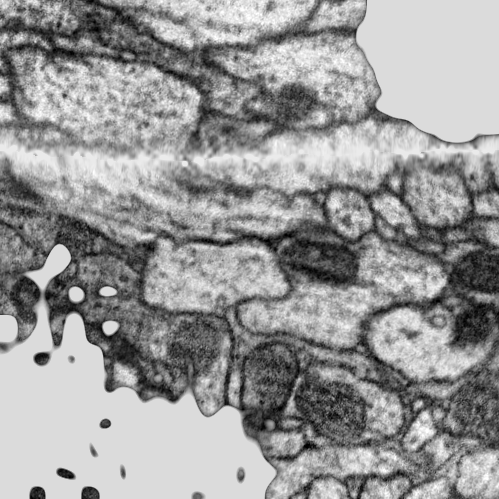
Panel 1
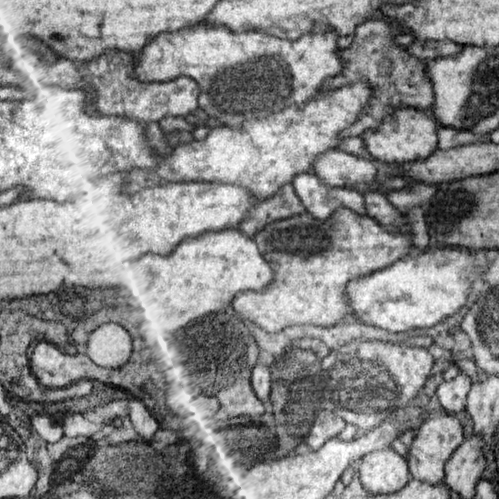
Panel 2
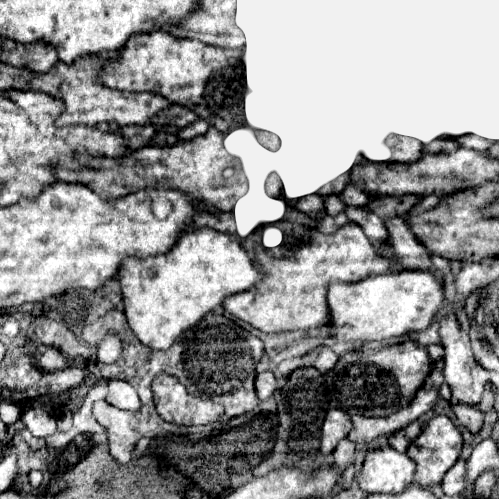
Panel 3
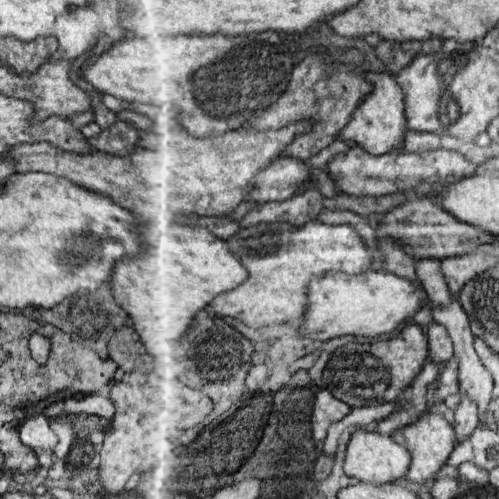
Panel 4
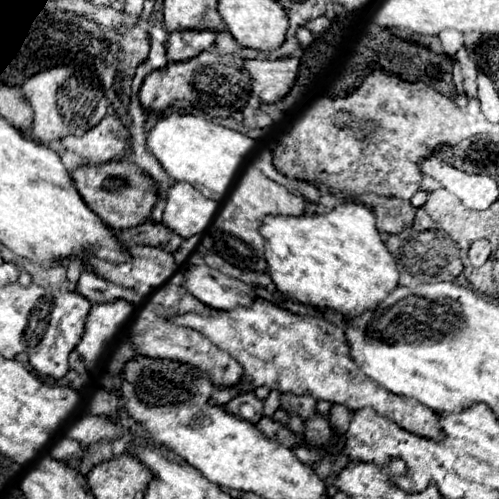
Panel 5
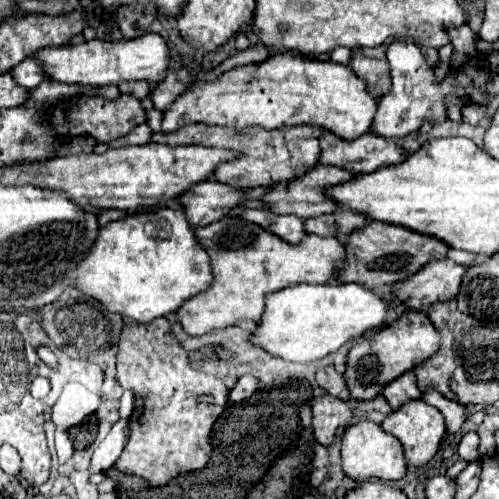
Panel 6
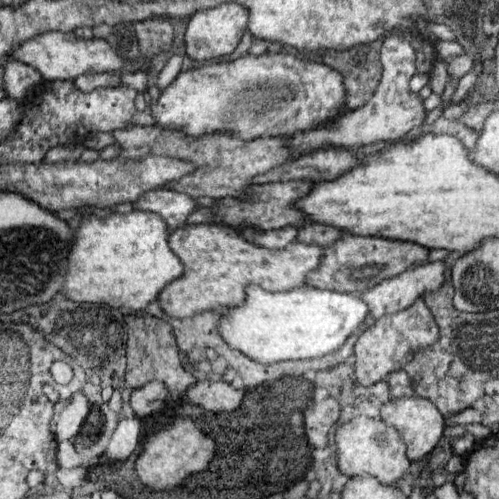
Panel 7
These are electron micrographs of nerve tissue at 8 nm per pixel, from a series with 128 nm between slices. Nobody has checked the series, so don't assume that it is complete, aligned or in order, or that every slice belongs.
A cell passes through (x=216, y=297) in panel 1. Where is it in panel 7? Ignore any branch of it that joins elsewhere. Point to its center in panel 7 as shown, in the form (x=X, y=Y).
(x=127, y=260)

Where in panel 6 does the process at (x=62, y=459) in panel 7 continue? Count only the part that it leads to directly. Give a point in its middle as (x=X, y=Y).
(x=64, y=447)

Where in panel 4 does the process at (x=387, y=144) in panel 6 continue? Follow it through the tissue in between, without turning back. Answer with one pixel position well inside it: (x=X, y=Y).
(x=420, y=143)

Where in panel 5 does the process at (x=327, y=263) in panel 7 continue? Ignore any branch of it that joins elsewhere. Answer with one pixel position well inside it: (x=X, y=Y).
(x=123, y=196)

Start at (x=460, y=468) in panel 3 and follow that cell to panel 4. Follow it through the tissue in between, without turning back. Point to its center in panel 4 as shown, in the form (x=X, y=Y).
(x=445, y=489)

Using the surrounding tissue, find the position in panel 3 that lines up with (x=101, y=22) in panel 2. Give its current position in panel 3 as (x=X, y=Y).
(x=104, y=28)

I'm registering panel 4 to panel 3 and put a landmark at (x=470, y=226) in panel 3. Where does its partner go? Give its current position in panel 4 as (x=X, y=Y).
(x=465, y=220)

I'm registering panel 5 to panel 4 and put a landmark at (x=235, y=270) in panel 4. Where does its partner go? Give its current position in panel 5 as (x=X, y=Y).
(x=252, y=225)

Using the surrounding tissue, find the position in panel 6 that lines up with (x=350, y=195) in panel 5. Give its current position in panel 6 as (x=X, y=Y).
(x=163, y=345)

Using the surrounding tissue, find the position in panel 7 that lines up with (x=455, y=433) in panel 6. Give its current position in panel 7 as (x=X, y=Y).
(x=457, y=432)

